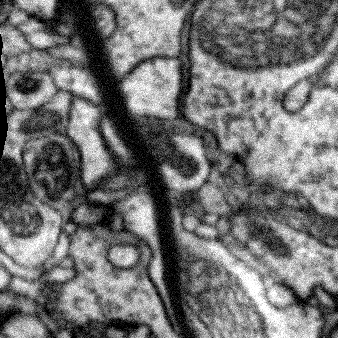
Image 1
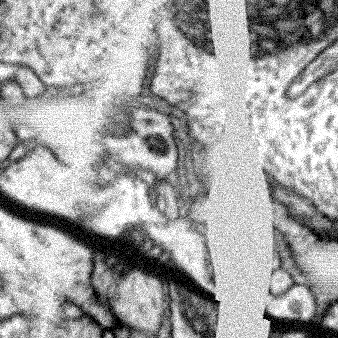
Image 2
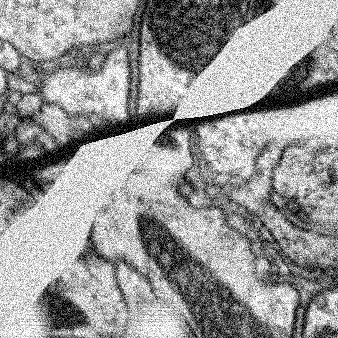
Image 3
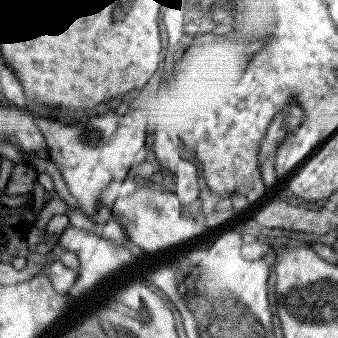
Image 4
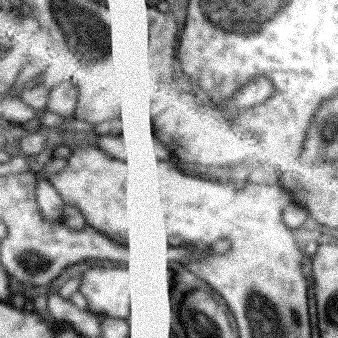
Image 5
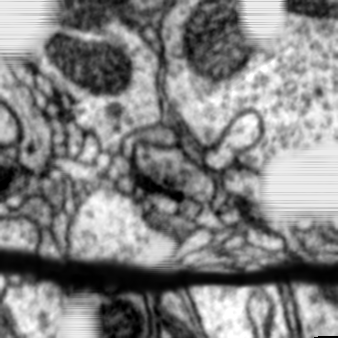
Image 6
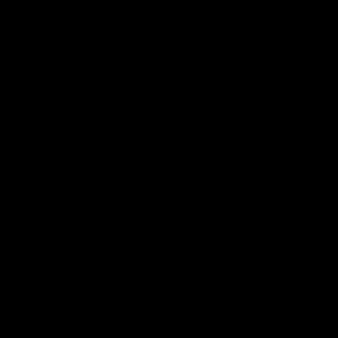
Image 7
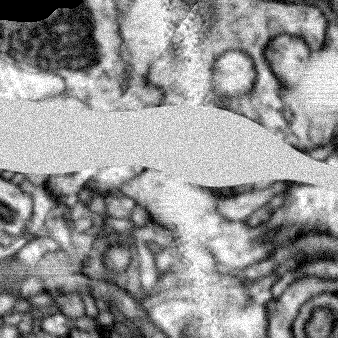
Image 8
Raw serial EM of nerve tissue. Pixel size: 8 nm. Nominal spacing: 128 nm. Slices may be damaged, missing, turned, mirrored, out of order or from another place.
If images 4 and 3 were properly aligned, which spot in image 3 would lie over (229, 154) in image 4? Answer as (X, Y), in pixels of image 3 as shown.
(232, 136)

